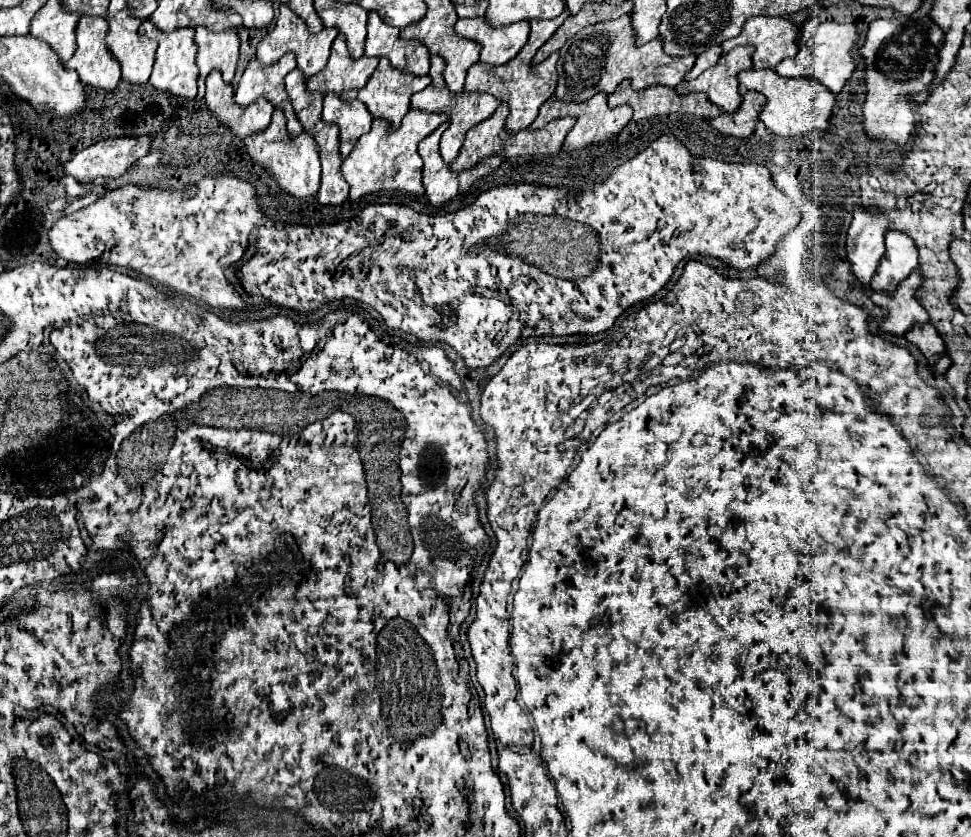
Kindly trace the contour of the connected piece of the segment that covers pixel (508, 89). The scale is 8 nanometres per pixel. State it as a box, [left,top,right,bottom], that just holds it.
[465,8,571,132]

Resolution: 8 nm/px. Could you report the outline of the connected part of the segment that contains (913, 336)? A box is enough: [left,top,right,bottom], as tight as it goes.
[905,322,951,376]

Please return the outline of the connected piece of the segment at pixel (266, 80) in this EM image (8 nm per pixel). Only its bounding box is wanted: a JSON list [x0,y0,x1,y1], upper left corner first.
[233,54,303,138]

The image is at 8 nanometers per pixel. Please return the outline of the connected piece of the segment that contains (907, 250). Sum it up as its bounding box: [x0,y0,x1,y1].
[871,232,919,294]

